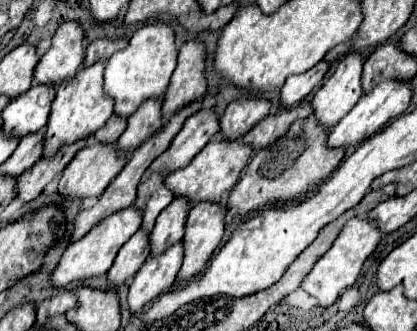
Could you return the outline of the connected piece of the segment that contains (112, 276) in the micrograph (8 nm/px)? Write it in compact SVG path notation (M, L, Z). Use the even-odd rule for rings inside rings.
M139 228L131 236L131 240L127 240L125 246L121 246L121 250L115 258L115 264L107 272L109 284L111 286L125 284L129 278L135 276L135 272L141 268L141 264L147 260L147 256L149 256L149 232Z

